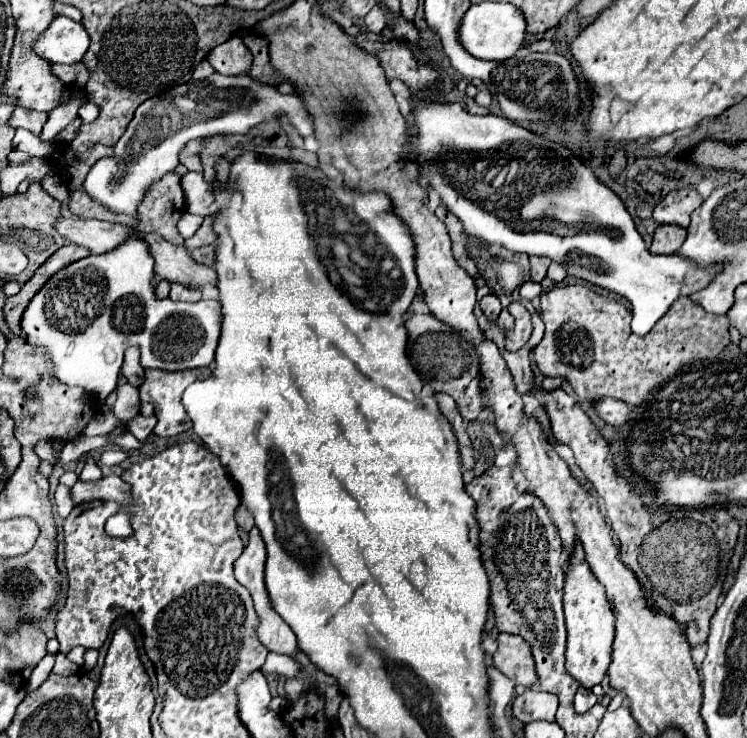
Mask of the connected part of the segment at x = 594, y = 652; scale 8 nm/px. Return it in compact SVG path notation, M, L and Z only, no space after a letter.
M580 541L574 543L574 551L570 553L570 559L566 563L564 613L566 613L566 631L568 631L566 669L586 689L592 689L594 685L598 685L604 679L606 669L610 665L614 617L612 617L610 603L606 599L604 587L596 581L594 573L590 571L588 561L584 559L584 551L582 551Z

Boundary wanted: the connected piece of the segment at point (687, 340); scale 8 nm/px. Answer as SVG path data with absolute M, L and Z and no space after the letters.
M566 285L544 293L540 299L540 309L542 321L546 325L544 339L534 349L534 359L540 373L544 377L566 379L576 389L576 395L588 403L600 401L604 397L614 397L630 405L644 405L646 399L662 387L662 383L668 383L668 379L678 377L686 367L716 359L730 343L726 317L706 313L688 297L676 299L668 313L646 337L638 337L632 333L630 311L622 303L598 295L586 285Z

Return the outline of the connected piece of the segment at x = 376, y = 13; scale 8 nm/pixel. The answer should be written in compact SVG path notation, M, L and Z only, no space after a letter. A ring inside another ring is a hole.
M374 7L374 9L366 15L366 27L368 27L368 31L372 31L372 33L376 33L376 35L386 27L386 23L384 23L384 13L382 13L378 7Z

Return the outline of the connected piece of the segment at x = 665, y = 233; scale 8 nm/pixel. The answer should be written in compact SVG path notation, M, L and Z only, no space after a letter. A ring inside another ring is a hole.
M660 225L654 231L654 241L650 245L650 253L658 253L658 255L676 253L682 247L684 239L686 239L686 229L682 229L678 225Z

